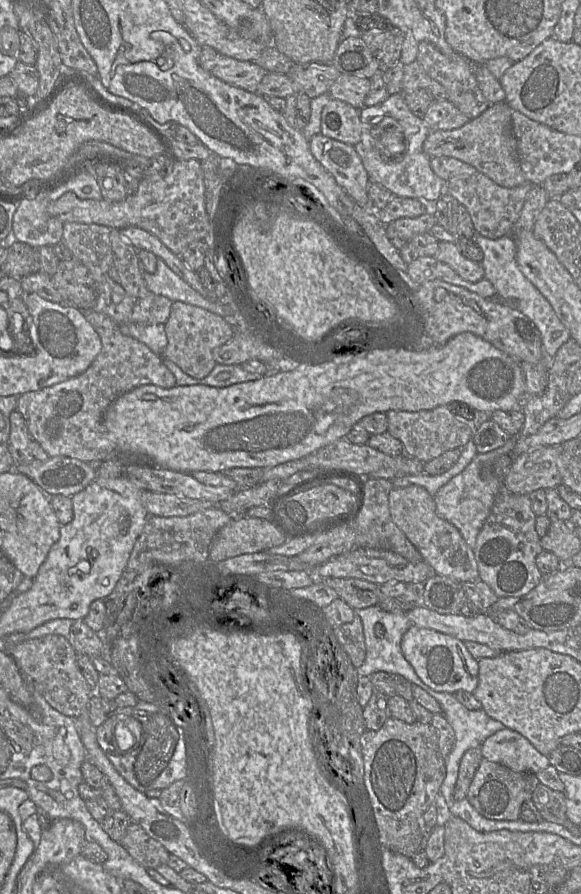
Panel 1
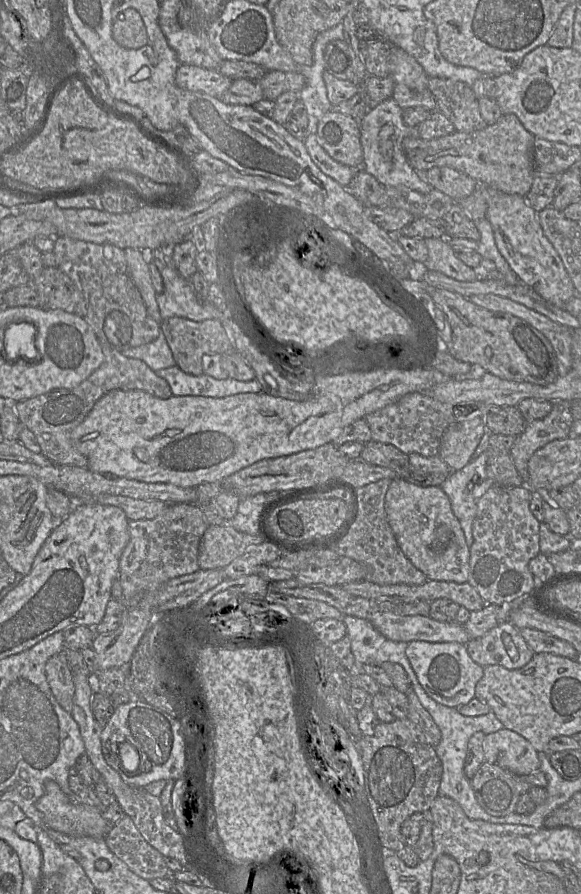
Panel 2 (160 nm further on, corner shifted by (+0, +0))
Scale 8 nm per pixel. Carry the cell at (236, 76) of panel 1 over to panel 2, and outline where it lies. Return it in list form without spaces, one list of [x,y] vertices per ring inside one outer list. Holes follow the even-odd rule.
[[[180,64],[175,76],[179,88],[203,92],[213,97],[220,97],[233,81],[217,70],[187,64]]]

